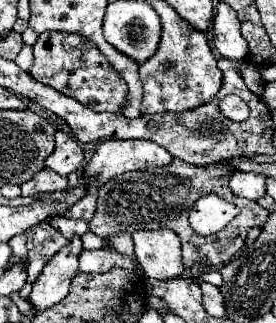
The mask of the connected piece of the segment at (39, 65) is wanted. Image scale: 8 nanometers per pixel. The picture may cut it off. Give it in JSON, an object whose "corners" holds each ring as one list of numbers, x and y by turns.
{"corners":[[43,32,33,46,35,64,31,68,31,76,51,86,53,90,75,98,77,102,97,110,97,112,121,112,123,100,127,98,127,84,117,70,107,62,107,58,99,52,95,44,79,34,63,34,63,32]]}

